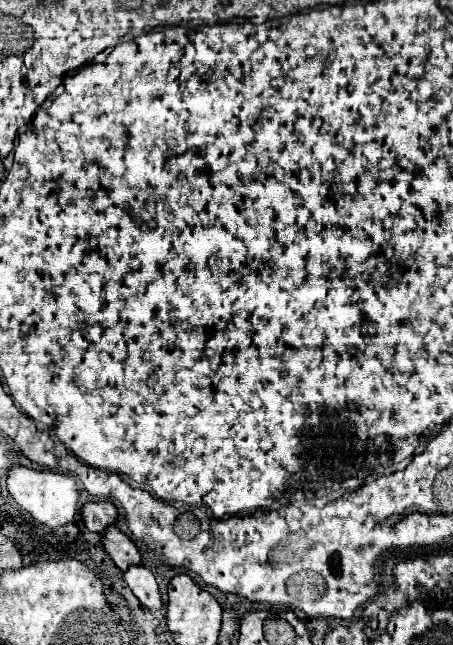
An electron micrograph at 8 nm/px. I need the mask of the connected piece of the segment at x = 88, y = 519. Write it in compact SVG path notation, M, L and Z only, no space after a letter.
M88 502L82 506L80 516L90 532L102 534L110 524L118 520L118 510L112 502Z

